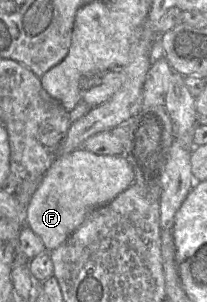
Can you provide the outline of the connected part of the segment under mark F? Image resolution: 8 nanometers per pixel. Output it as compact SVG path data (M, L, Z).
M84 148L57 156L44 174L27 206L26 226L29 226L43 241L47 251L62 245L95 209L110 203L134 183L133 168L124 155L97 155Z

